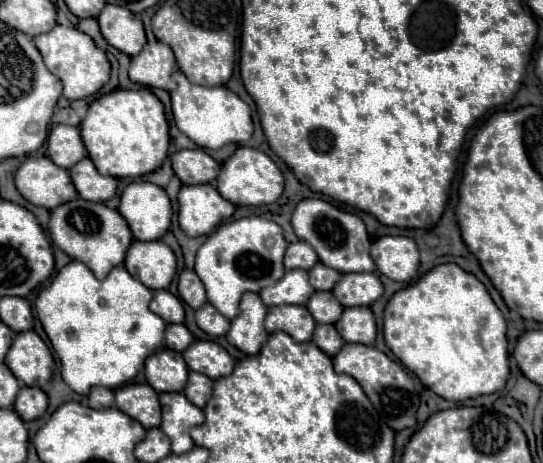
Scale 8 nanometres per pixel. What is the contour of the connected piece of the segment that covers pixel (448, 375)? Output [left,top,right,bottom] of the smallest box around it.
[383,263,509,401]

